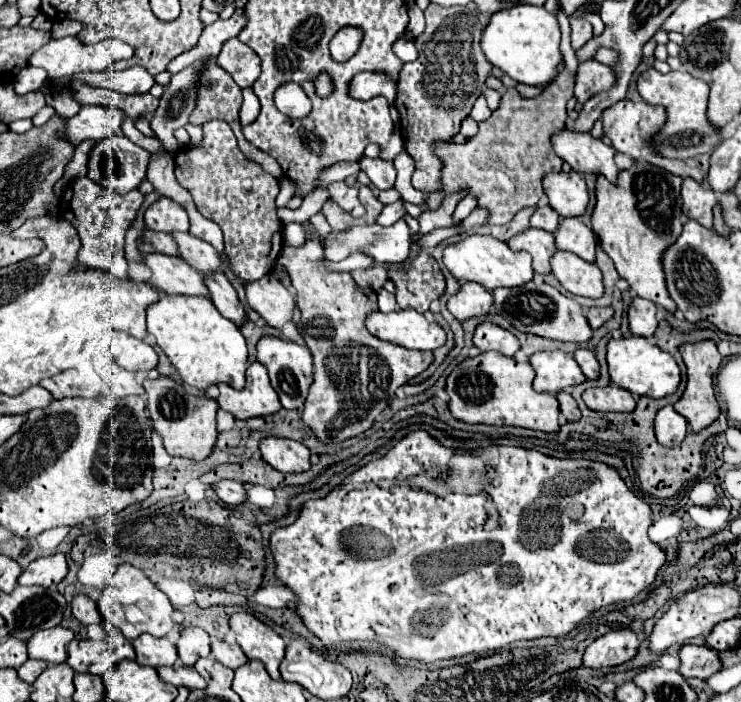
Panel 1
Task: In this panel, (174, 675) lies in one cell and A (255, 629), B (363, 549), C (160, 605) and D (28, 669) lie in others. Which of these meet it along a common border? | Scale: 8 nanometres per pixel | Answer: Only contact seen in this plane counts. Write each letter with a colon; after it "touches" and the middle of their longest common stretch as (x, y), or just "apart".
A: apart
B: apart
C: apart
D: apart

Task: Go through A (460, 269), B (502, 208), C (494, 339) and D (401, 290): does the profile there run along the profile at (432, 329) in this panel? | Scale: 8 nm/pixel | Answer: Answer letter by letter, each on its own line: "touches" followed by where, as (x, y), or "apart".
A: apart
B: apart
C: apart
D: touches (412, 308)

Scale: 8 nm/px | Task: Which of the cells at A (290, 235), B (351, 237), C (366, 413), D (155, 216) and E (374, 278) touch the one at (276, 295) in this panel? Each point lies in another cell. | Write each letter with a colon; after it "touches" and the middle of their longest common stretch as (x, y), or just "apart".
A: apart
B: apart
C: touches (295, 300)
D: apart
E: apart

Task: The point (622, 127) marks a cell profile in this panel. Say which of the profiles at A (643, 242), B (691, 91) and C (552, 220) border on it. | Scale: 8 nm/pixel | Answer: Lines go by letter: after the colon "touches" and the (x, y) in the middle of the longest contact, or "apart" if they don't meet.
A: touches (659, 167)
B: touches (658, 131)
C: apart

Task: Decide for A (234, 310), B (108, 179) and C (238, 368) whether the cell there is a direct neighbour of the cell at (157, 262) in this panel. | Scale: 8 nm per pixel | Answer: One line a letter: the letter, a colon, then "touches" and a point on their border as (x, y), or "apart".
A: touches (207, 287)
B: apart
C: touches (186, 296)

